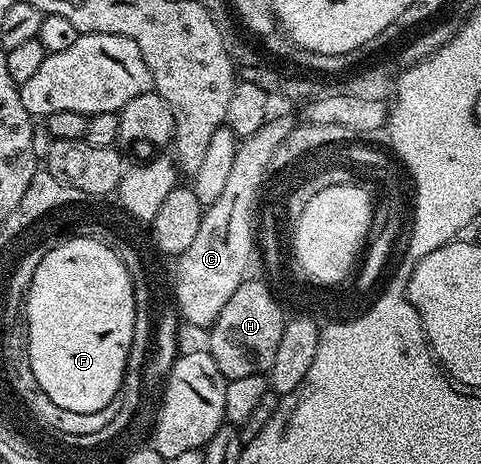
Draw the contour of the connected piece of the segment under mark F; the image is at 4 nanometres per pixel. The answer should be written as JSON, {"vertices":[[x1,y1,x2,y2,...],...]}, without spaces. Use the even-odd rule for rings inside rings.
{"vertices":[[74,237,68,241,60,242,54,249,44,255,40,265,36,267,31,277,30,289,26,291,24,308,26,323,27,343,30,345,30,359,32,373,37,383,43,388,44,394,49,399,64,405,69,409,97,409,103,402,110,398,121,387,122,376,125,375,126,360,133,345,134,325,134,289,131,276,121,258,109,244,106,244,95,237]]}

